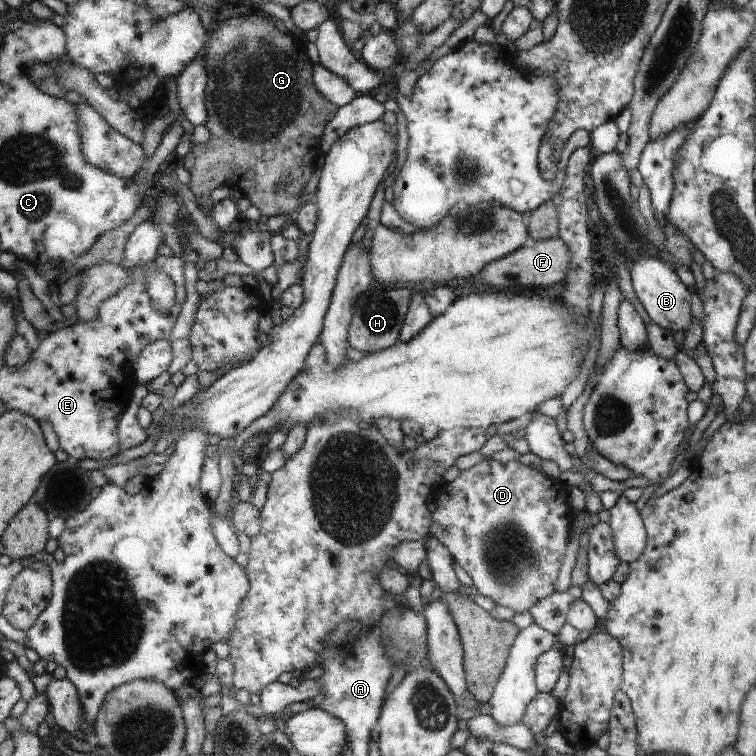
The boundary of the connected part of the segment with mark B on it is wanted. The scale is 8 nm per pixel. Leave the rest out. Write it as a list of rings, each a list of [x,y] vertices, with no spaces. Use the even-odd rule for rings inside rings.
[[[640,255],[637,259],[632,260],[629,268],[636,296],[650,316],[652,323],[669,330],[672,334],[676,332],[684,332],[685,334],[686,328],[692,322],[692,314],[690,314],[692,294],[680,282],[680,278],[674,274],[672,267],[660,262],[660,260]]]

